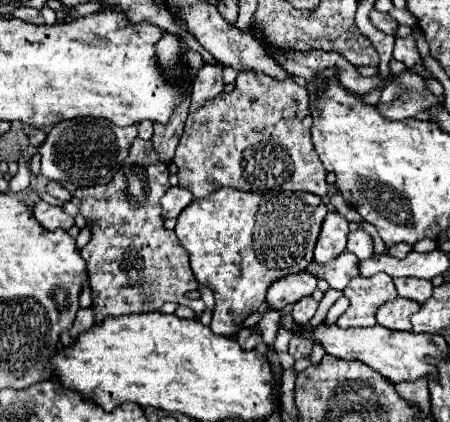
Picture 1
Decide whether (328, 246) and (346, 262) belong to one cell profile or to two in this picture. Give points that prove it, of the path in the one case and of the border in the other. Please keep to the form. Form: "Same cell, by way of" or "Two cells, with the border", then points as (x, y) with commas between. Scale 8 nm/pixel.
Two cells, with the border (315, 261), (319, 265), (327, 265), (328, 262), (336, 260), (347, 249)

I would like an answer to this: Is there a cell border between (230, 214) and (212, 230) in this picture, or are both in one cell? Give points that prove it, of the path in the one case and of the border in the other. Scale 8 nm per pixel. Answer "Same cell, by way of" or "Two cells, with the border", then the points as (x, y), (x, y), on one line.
Same cell, by way of (220, 218)

